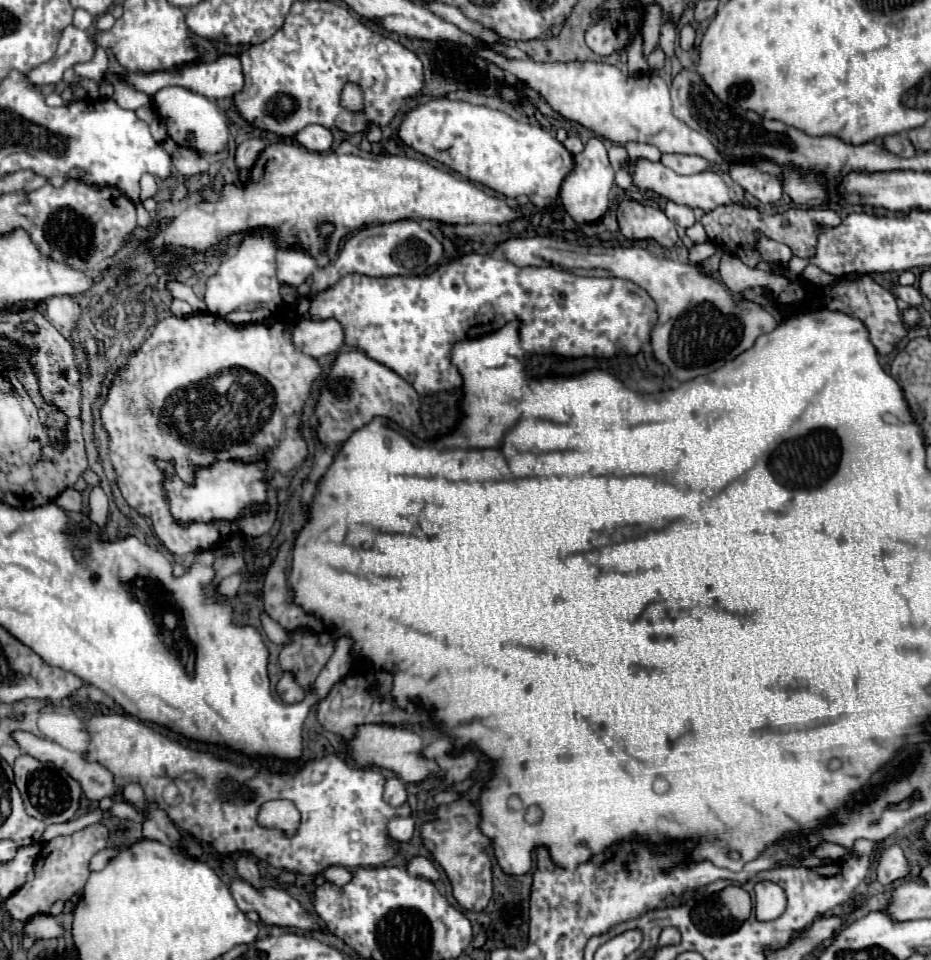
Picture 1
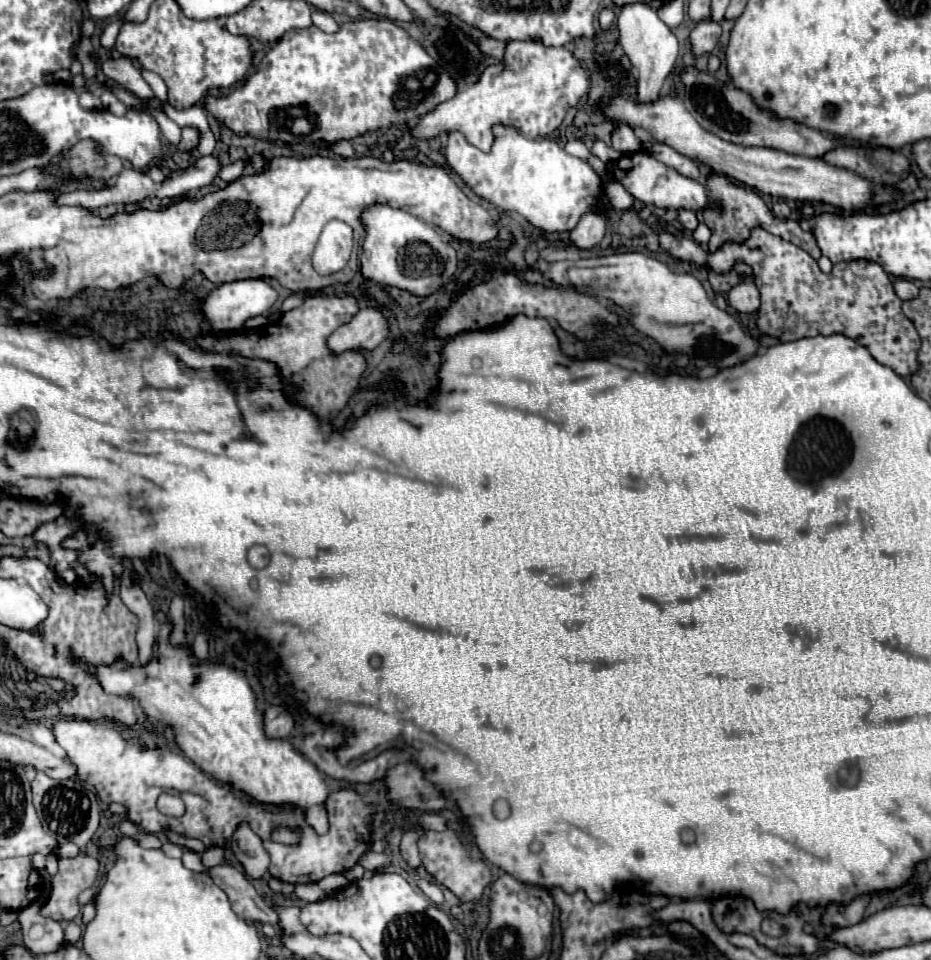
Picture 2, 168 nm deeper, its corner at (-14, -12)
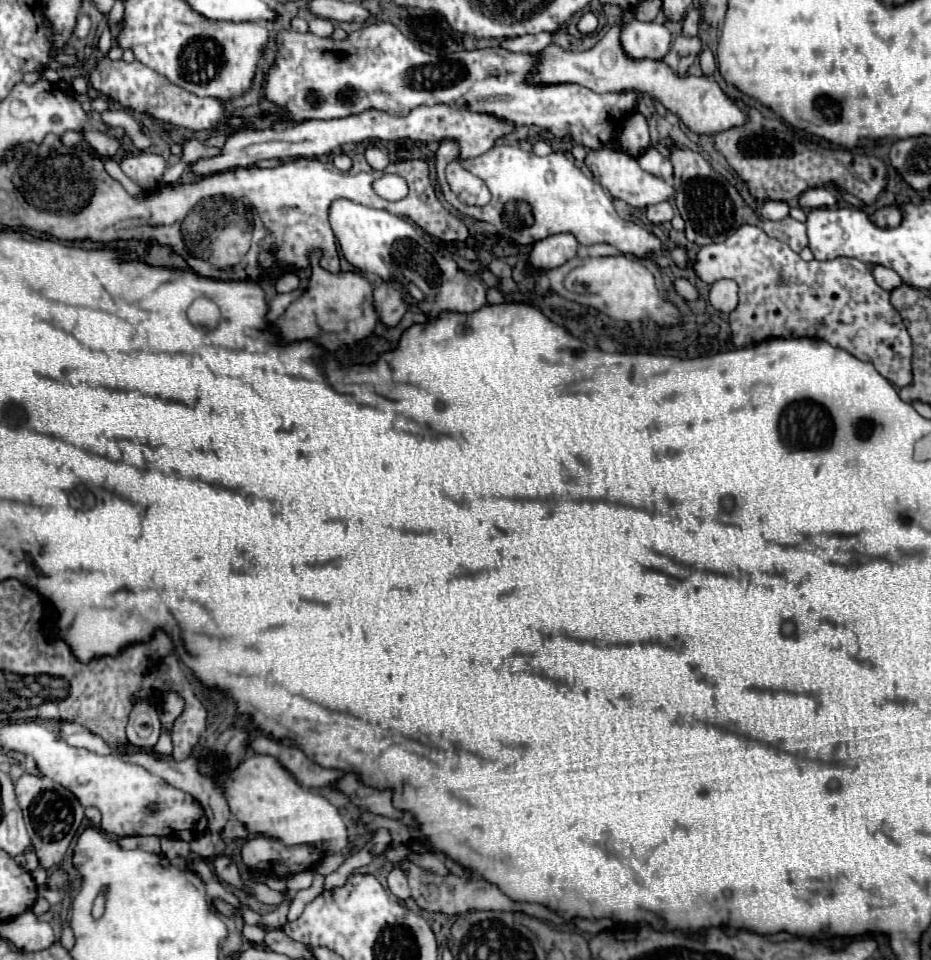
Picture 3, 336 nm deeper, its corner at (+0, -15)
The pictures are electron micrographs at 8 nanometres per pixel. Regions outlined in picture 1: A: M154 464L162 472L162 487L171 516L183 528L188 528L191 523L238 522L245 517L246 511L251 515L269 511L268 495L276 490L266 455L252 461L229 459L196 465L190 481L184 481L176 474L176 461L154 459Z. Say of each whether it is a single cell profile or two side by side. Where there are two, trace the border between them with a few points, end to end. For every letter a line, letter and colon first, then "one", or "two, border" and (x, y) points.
A: one

